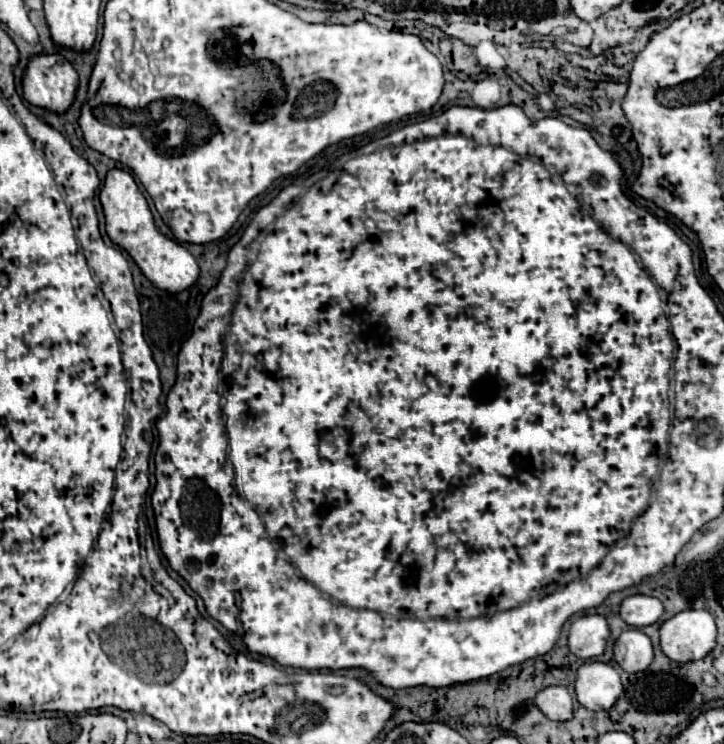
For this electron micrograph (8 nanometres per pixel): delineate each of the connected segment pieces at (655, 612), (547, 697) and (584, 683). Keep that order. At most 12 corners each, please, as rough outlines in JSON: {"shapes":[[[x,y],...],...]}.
{"shapes":[[[645,594],[627,596],[619,616],[629,626],[657,622],[663,604]],[[547,686],[535,706],[551,720],[569,720],[573,700],[563,686]],[[603,662],[579,666],[575,696],[589,710],[609,710],[623,692]]]}

